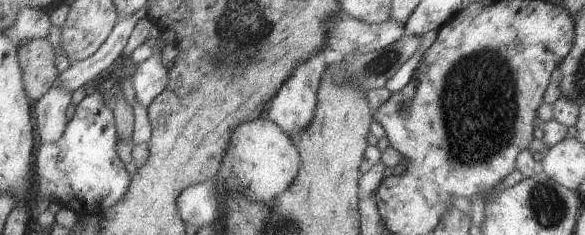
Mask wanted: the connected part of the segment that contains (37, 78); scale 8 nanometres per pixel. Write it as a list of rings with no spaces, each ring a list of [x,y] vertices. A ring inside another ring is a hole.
[[[38,38],[18,47],[18,59],[27,96],[42,99],[59,78],[55,48],[47,38]]]

